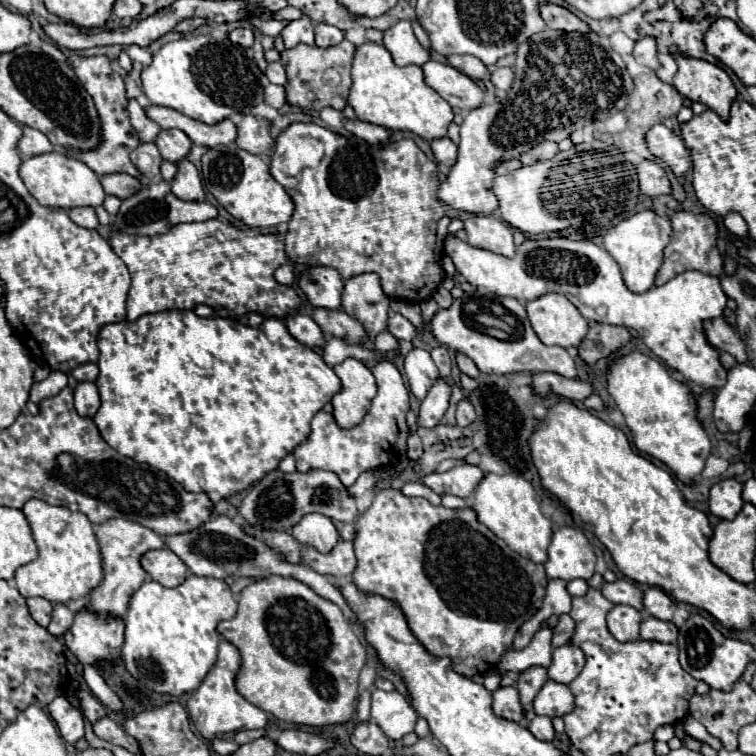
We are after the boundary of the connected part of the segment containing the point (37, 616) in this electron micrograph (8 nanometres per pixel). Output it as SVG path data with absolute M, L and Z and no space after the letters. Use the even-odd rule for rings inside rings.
M28 598L26 604L28 604L28 610L30 610L32 618L36 620L36 624L40 624L40 626L46 628L48 622L50 622L52 604L48 600L44 600L44 598Z

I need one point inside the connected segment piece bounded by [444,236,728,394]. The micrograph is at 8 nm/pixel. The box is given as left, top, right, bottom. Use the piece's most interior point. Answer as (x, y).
(669, 318)

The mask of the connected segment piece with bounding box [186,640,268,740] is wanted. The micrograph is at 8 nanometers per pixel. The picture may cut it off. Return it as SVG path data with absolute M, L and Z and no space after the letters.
M222 640L220 646L218 646L216 664L210 668L210 672L206 674L202 684L192 692L192 696L190 696L190 700L186 704L188 714L190 714L196 730L206 740L214 740L218 736L224 736L228 732L238 732L238 730L260 730L268 722L264 710L250 704L248 700L244 700L236 692L234 678L238 674L238 668L240 668L240 652L238 652L238 648L232 646L230 642Z

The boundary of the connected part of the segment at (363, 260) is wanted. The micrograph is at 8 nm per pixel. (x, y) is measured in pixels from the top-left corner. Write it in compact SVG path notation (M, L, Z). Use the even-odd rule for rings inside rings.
M294 122L276 138L276 148L270 158L270 174L284 186L296 206L284 238L288 260L306 266L332 266L342 280L374 272L380 276L382 290L388 298L406 302L428 300L444 278L442 264L434 262L438 246L436 224L444 216L442 202L436 196L440 184L436 162L428 160L410 138L384 144L380 146L380 154L376 154L376 162L380 162L380 198L376 198L376 202L344 202L344 198L336 198L332 186L328 186L328 166L332 166L332 158L336 158L344 146L348 146L346 136L334 134L312 122Z

